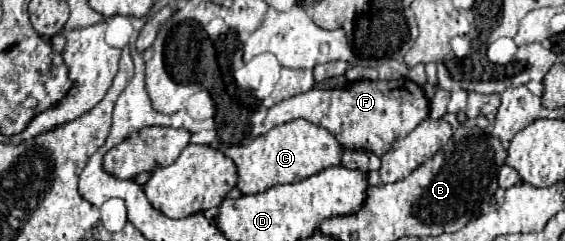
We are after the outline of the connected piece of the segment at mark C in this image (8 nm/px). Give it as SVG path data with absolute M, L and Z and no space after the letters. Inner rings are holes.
M294 119L284 125L272 127L268 133L256 137L246 145L236 145L222 149L238 167L238 189L244 195L262 193L274 185L298 183L314 173L328 167L338 167L342 157L342 147L324 127L312 125L304 119Z

